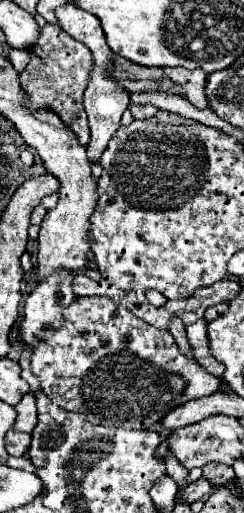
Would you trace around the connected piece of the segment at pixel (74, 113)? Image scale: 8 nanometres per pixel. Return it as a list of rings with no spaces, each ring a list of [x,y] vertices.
[[[47,24],[41,28],[41,34],[37,42],[27,50],[31,54],[31,60],[27,68],[21,72],[21,86],[29,94],[29,108],[51,108],[55,110],[63,122],[79,136],[79,142],[83,146],[91,140],[91,130],[87,122],[87,114],[83,110],[83,92],[87,88],[87,82],[91,78],[91,50],[77,42],[75,38],[69,38],[67,32],[63,32],[57,26]]]

